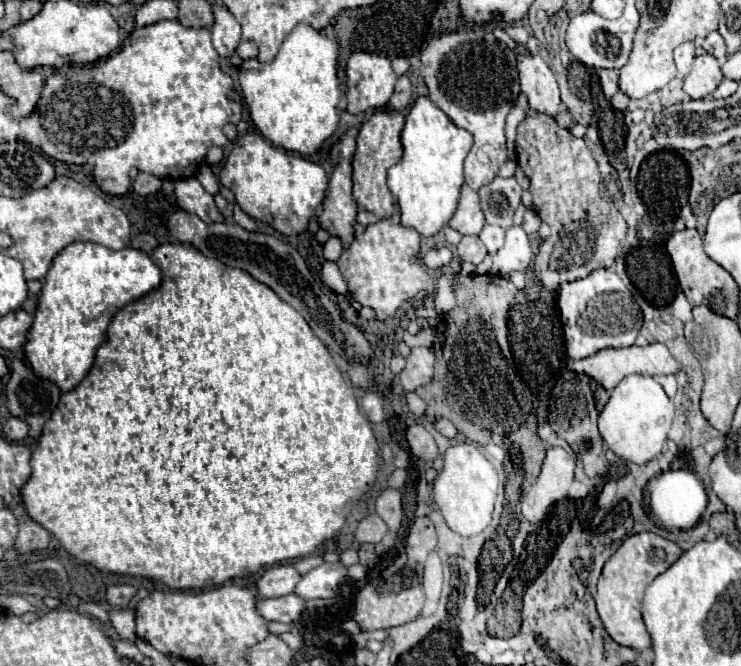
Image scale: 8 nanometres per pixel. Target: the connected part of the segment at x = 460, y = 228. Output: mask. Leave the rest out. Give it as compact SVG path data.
M462 185L456 213L448 225L462 235L478 235L482 231L482 227L486 225L482 209L480 209L478 193L474 189L470 189L468 185Z

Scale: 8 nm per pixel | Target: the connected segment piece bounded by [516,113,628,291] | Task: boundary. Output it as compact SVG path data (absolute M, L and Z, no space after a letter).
M530 115L518 125L516 135L516 155L520 161L522 171L530 179L528 191L532 193L534 209L540 215L542 221L550 227L550 237L544 239L538 247L538 253L534 257L534 275L540 279L540 283L550 289L558 291L562 281L574 281L590 275L594 269L608 269L620 249L622 239L626 237L626 221L620 215L620 211L602 199L600 195L600 171L596 165L596 159L592 157L590 147L584 143L584 139L574 137L568 129L562 129L552 117L548 115Z

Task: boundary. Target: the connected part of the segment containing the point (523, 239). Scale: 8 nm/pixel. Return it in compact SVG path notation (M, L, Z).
M512 225L506 229L504 245L492 255L492 273L508 275L510 271L526 271L532 263L532 257L528 235L520 225Z

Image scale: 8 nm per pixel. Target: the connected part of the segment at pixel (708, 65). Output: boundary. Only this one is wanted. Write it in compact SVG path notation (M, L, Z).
M700 53L694 59L694 67L690 75L684 79L684 91L692 99L704 99L714 93L714 89L720 85L722 79L724 75L718 65L718 59L712 57L710 53Z

